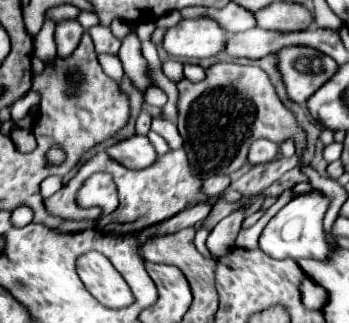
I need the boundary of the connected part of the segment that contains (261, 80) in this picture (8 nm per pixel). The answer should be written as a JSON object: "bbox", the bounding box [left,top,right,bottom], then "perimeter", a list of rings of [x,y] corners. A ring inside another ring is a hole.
{"bbox":[177,63,307,179],"perimeter":[[[215,63],[215,65],[211,65],[211,67],[207,69],[207,77],[205,77],[203,81],[191,83],[189,79],[181,79],[181,81],[177,83],[177,89],[179,89],[179,99],[177,99],[177,111],[179,111],[179,115],[177,115],[177,129],[179,129],[179,135],[185,139],[185,141],[183,141],[183,149],[185,149],[187,155],[189,155],[191,171],[193,171],[197,177],[201,177],[201,179],[211,177],[211,175],[231,175],[231,173],[239,171],[239,169],[247,163],[247,153],[249,153],[251,141],[255,141],[255,139],[273,139],[273,141],[277,141],[277,143],[283,143],[283,141],[291,139],[291,141],[295,143],[297,157],[301,157],[301,155],[305,153],[305,149],[307,149],[307,135],[305,135],[303,127],[297,123],[295,115],[279,101],[279,97],[277,97],[273,85],[271,85],[267,73],[265,73],[263,69],[259,69],[259,67],[255,67],[255,65],[241,65],[241,67],[235,67],[235,65],[237,65],[237,63]]]}

